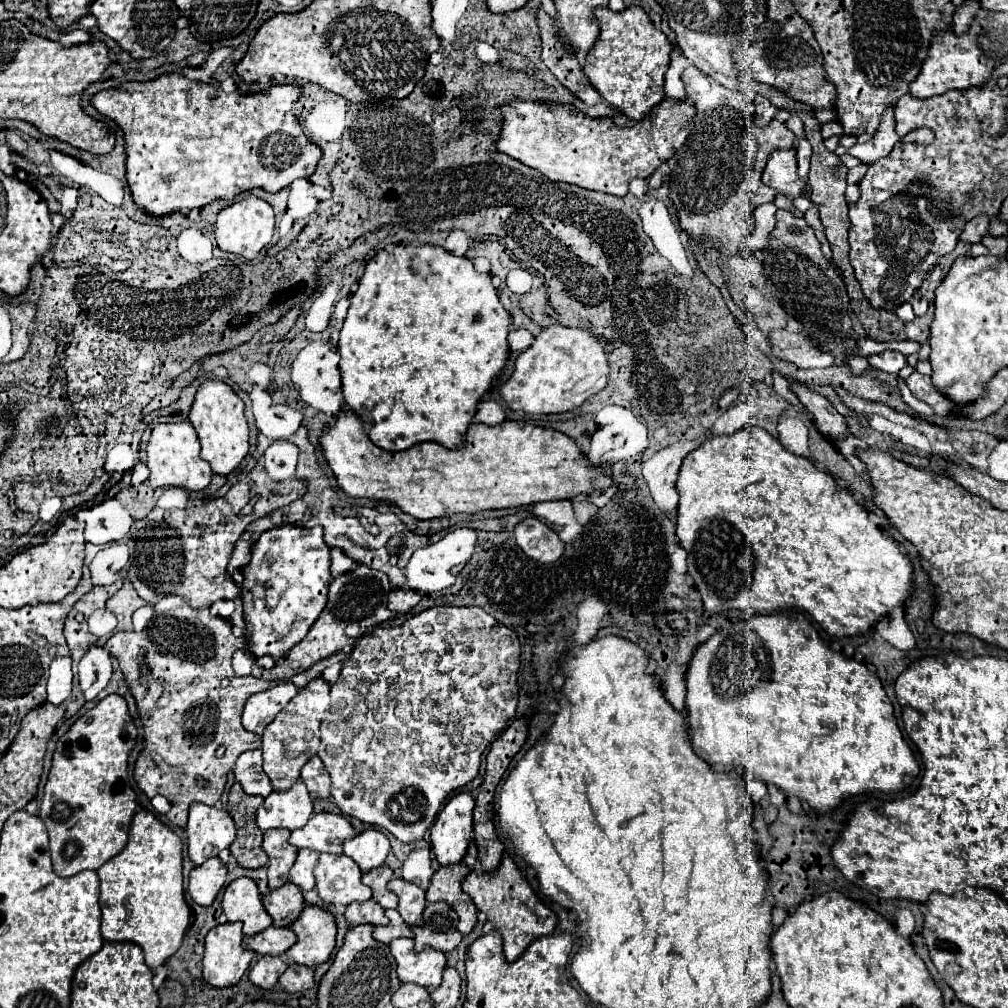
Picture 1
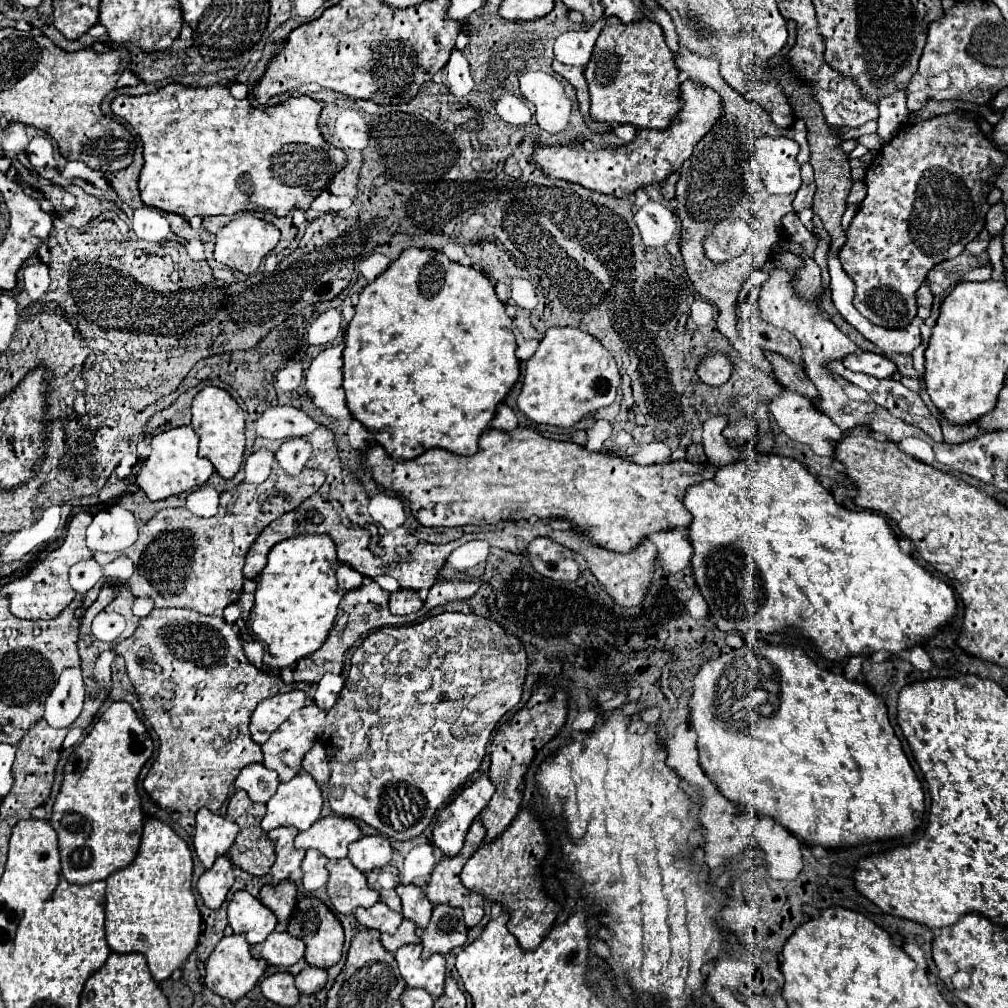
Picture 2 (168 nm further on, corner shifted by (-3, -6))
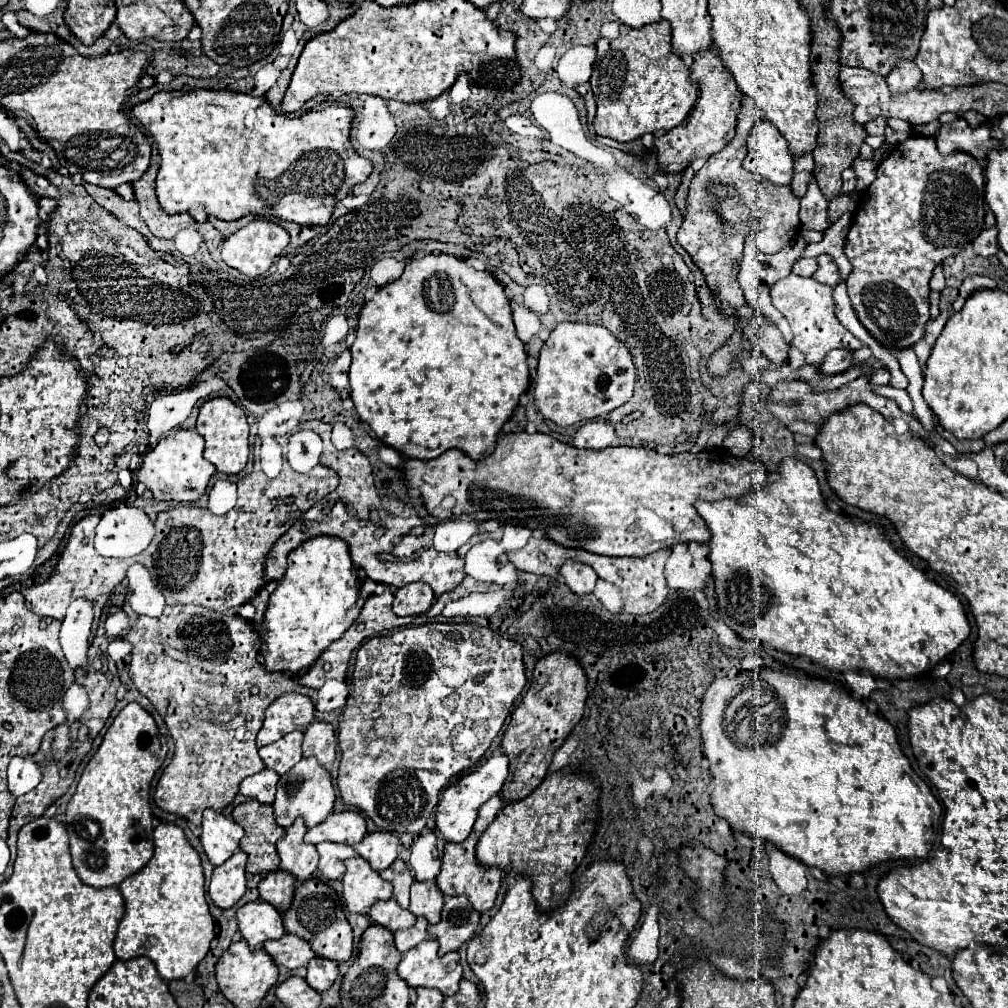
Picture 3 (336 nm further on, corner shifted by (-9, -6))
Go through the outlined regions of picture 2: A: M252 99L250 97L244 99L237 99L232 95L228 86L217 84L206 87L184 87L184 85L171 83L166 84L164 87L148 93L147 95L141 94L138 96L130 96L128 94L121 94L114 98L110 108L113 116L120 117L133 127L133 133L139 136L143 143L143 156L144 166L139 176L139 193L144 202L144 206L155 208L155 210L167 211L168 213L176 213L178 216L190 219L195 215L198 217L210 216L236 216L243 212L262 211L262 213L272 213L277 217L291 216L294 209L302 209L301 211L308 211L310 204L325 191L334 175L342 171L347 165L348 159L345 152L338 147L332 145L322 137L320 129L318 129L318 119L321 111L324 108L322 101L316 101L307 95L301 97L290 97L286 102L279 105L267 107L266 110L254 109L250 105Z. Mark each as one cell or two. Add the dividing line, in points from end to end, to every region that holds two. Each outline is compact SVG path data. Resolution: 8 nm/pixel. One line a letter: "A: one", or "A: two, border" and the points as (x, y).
A: one

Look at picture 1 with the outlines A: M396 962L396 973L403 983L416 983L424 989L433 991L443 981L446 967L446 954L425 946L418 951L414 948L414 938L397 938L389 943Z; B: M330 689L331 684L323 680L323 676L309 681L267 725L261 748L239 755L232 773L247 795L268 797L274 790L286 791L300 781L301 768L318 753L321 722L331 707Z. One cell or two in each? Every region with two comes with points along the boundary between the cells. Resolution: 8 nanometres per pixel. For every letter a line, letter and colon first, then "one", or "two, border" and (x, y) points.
A: one
B: two, border (261, 748), (261, 766), (268, 776), (273, 790)

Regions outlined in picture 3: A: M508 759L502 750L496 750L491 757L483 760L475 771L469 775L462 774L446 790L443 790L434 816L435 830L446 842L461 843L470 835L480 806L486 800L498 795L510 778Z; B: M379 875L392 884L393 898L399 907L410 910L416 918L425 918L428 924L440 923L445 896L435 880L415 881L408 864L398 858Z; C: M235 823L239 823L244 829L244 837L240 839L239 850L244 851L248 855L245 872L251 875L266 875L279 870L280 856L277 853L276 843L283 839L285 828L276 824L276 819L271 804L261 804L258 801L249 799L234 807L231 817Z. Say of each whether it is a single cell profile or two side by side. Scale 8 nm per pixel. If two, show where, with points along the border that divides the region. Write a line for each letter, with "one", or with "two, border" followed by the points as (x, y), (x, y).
A: one
B: two, border (415, 881), (409, 887), (407, 908)
C: one

